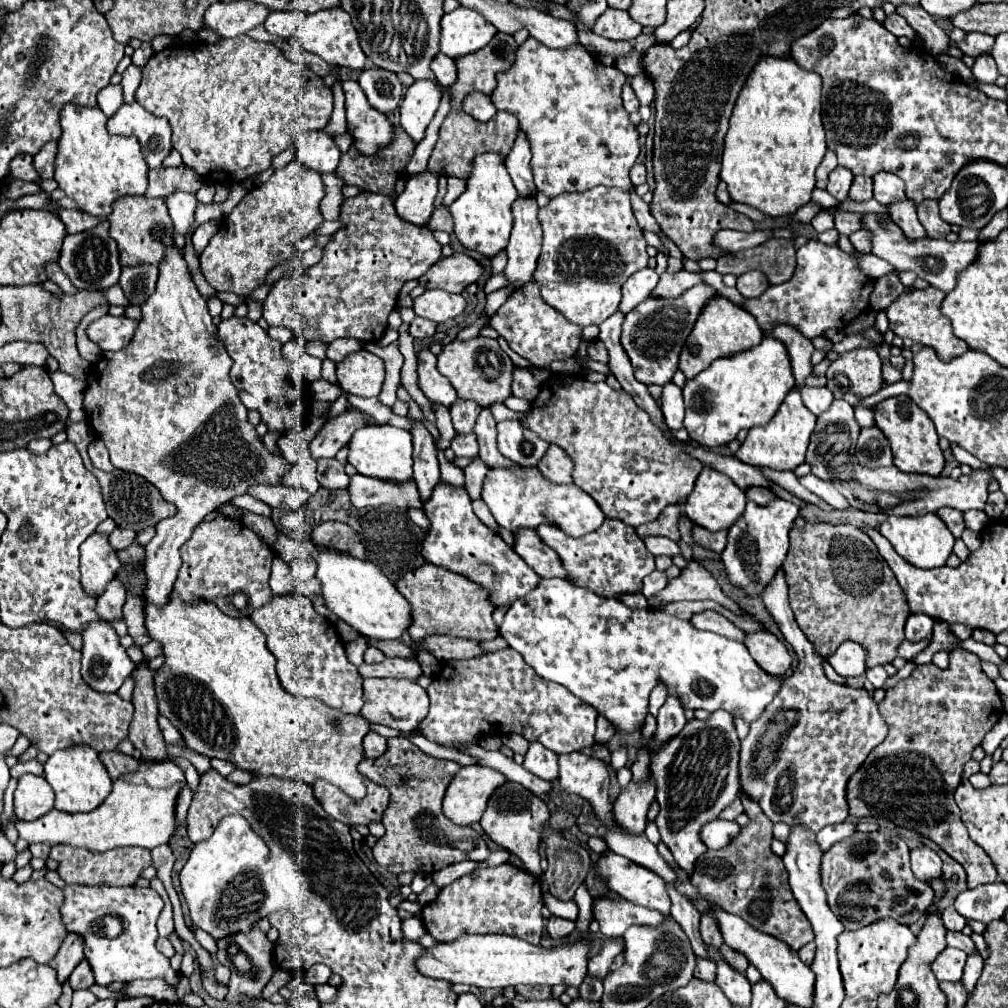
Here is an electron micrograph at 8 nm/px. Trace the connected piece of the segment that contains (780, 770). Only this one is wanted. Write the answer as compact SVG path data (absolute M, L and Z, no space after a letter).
M775 571L775 579L767 583L763 589L763 601L767 611L777 621L781 633L785 635L785 641L793 645L799 667L791 677L787 677L773 699L771 705L767 705L765 713L751 725L749 735L741 741L741 791L747 793L751 799L755 799L765 815L773 823L803 823L811 831L819 831L825 825L843 823L849 815L849 807L845 801L845 785L849 777L859 769L859 765L865 761L865 757L871 753L873 747L877 747L883 741L883 735L887 735L887 725L881 719L877 711L877 703L873 701L871 693L865 689L853 689L845 685L837 685L829 681L821 667L821 657L817 655L815 647L807 641L799 625L795 623L793 611L789 607L789 587L785 583L785 571Z

